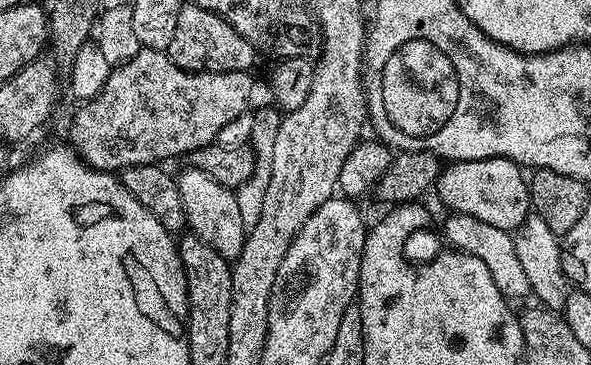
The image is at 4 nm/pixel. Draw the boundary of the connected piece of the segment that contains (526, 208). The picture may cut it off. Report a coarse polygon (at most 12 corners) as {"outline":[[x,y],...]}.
{"outline":[[508,158],[462,163],[448,211],[518,230],[529,182]]}

